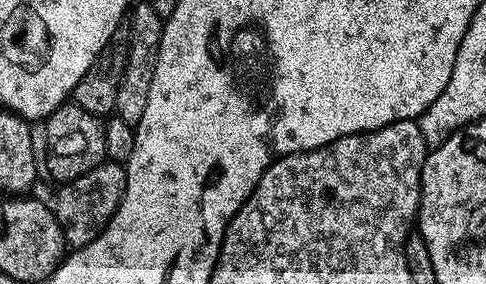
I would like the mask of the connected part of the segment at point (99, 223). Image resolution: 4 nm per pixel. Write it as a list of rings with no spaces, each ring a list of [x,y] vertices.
[[[102,162],[89,169],[84,175],[65,182],[52,201],[54,217],[60,223],[67,244],[74,249],[82,249],[96,239],[106,228],[126,190],[125,166],[119,162]]]

